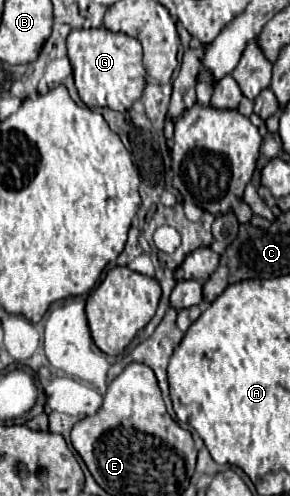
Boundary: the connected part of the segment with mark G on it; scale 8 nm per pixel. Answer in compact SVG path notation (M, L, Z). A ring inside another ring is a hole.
M104 27L78 29L68 35L68 57L74 67L78 95L86 107L128 111L134 101L140 99L146 85L146 69L142 65L143 50L138 39L124 33L112 33Z

